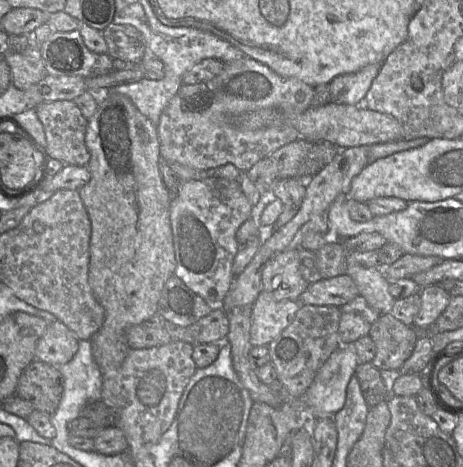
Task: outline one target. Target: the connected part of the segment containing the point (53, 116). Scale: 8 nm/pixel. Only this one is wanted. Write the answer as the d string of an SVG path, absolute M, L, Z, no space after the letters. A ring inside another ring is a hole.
M74 100L46 101L35 108L51 158L63 164L87 166L90 153L85 143L86 119Z

